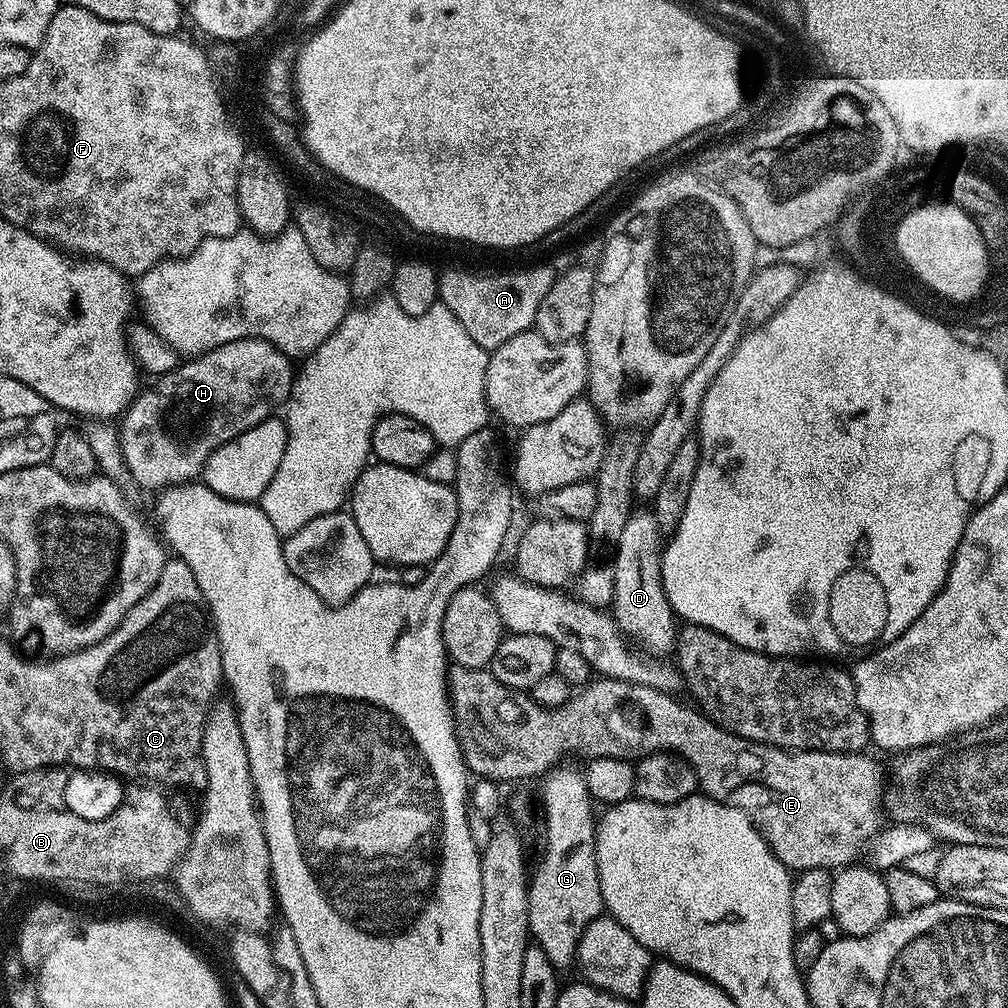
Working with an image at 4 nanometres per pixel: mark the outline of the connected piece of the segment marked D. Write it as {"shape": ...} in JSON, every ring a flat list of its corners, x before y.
{"shape":[[651,510,633,511,626,526,622,526,614,541,616,557,610,561,612,570,612,602,610,615,629,641,635,642,645,653,668,654,678,643,678,620,664,593,664,574,662,571,662,533]]}

